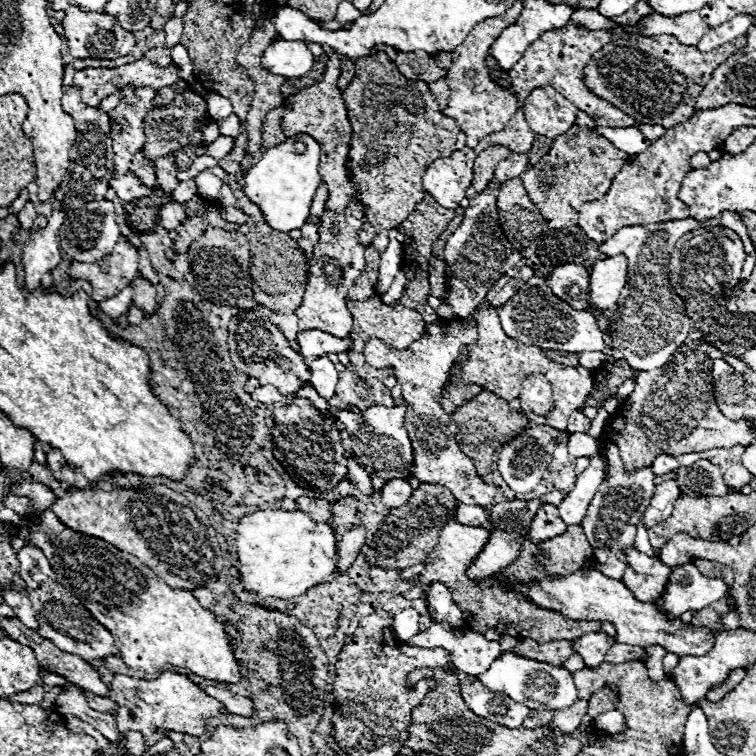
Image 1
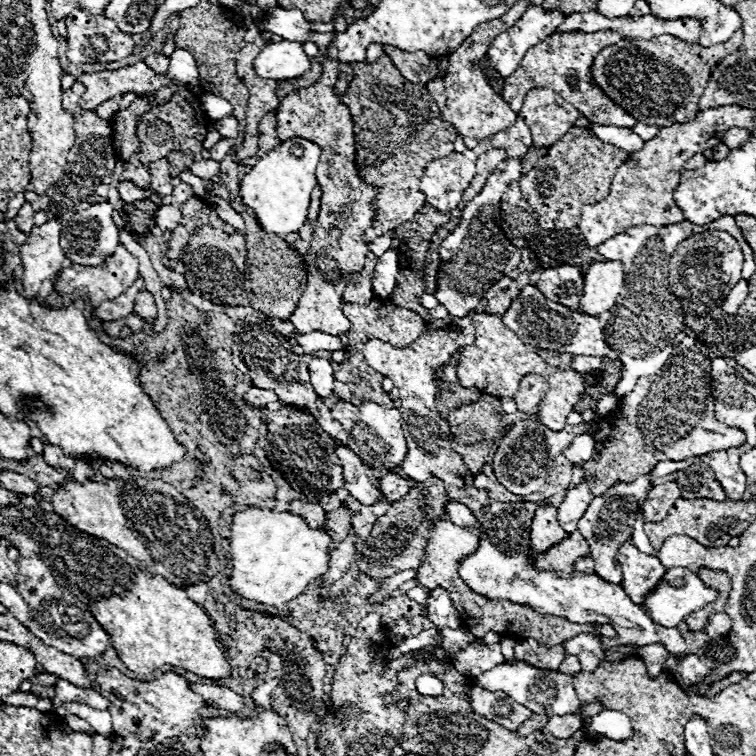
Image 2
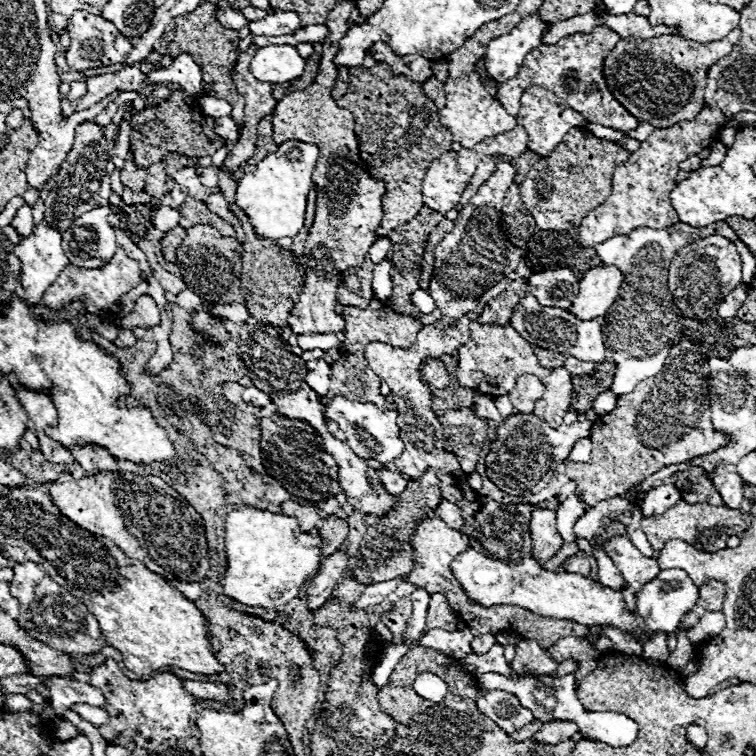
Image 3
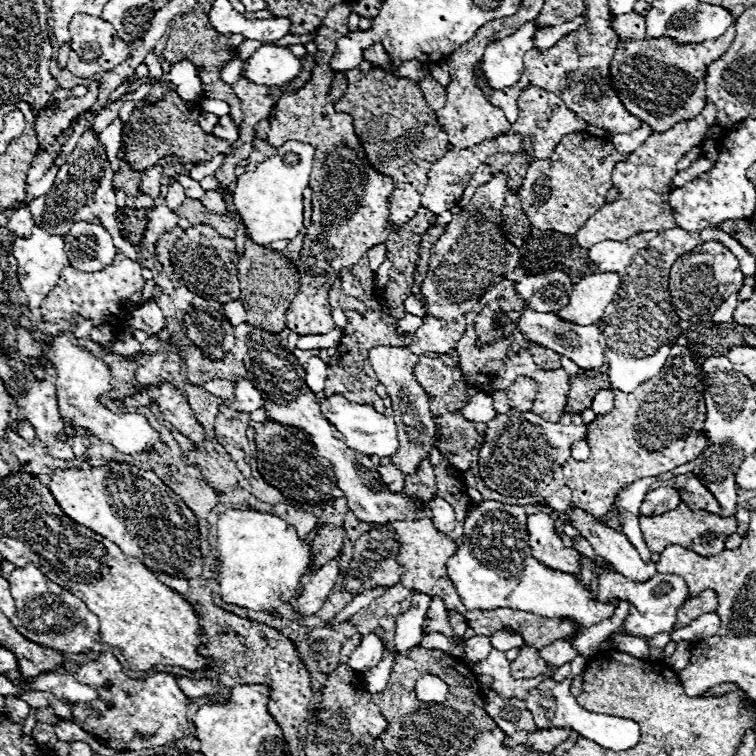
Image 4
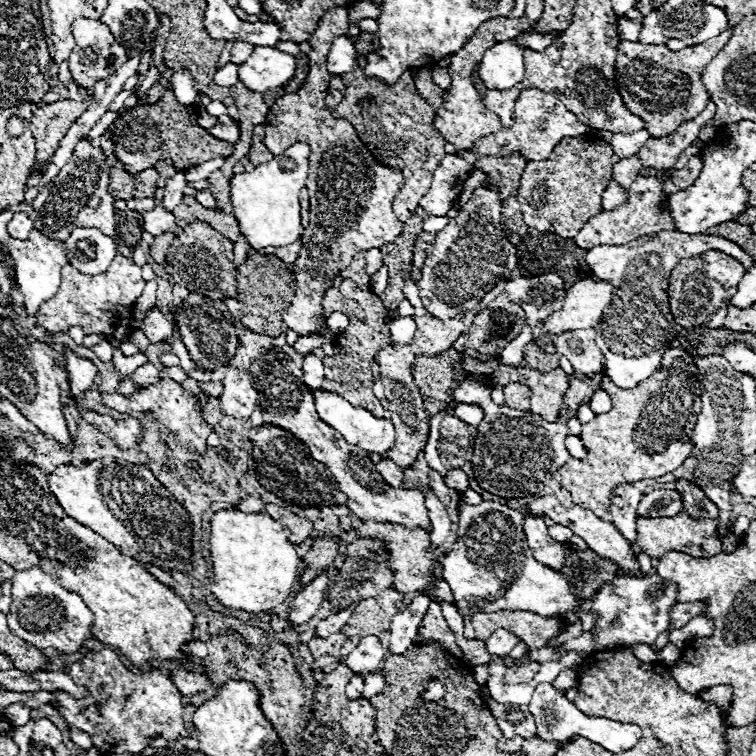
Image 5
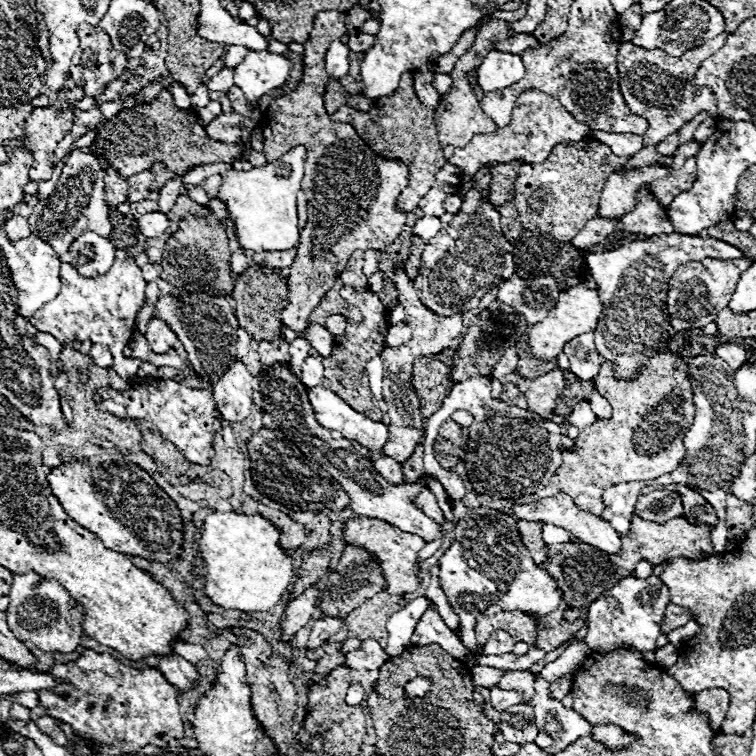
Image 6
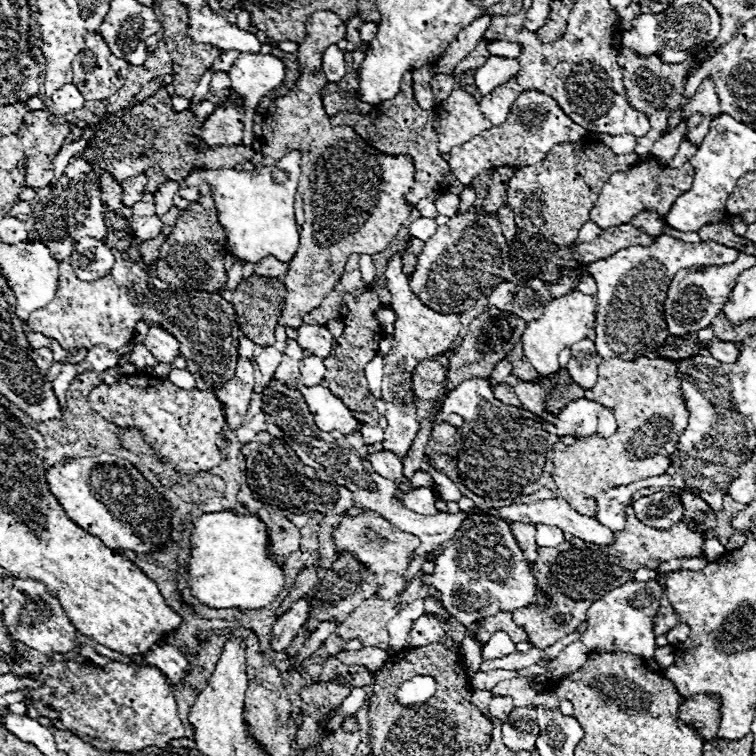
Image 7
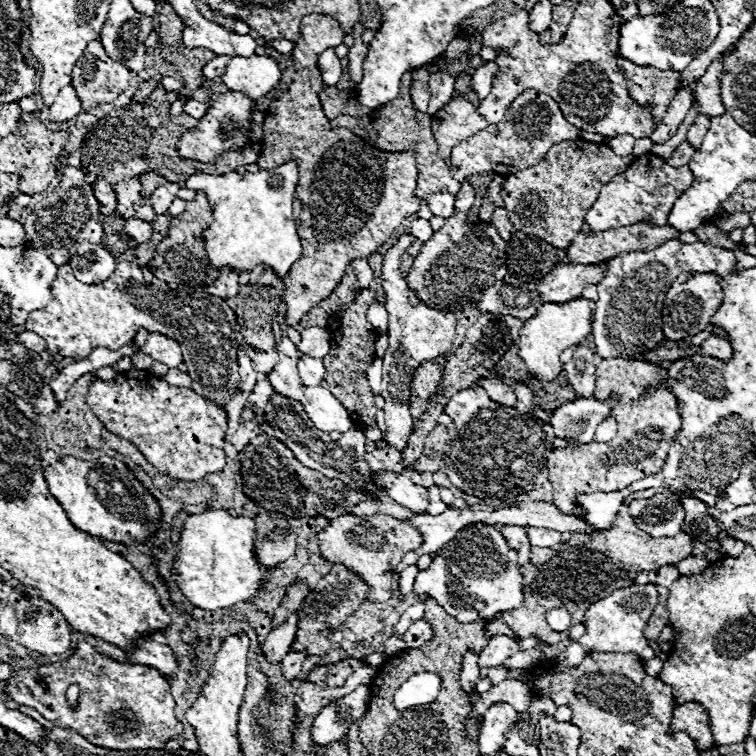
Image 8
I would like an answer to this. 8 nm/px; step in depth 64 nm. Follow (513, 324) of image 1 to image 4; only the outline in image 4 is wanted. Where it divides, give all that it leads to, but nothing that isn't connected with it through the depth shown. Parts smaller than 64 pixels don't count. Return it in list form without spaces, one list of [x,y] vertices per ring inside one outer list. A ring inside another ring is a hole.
[[[526,304],[522,310],[522,316],[520,316],[520,322],[518,322],[518,330],[528,338],[530,344],[540,344],[562,356],[568,356],[584,370],[594,370],[606,362],[604,350],[598,342],[600,330],[594,324],[590,324],[590,326],[568,324],[566,320],[560,320],[560,316],[556,316],[556,312],[536,312],[536,310],[528,308],[528,304]]]

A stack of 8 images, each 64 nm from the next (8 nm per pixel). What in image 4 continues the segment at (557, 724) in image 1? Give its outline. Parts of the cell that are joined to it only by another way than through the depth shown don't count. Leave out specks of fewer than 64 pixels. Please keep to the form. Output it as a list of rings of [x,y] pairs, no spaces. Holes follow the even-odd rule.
[[[550,728],[550,730],[536,730],[528,736],[528,744],[540,752],[552,752],[560,742],[564,742],[572,734],[570,728]]]

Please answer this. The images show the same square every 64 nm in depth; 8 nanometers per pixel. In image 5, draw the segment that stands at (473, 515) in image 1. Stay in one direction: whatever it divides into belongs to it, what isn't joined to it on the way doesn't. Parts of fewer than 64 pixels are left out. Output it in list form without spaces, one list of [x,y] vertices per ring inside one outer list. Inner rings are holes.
[[[432,492],[426,494],[426,508],[428,508],[430,522],[434,524],[432,542],[438,546],[448,538],[448,532],[452,530],[452,522],[450,522],[450,516],[446,512],[446,506]]]

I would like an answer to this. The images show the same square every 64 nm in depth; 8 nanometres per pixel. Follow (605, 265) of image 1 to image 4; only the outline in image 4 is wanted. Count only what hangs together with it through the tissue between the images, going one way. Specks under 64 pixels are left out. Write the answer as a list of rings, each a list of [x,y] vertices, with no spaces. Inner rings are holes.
[[[596,272],[574,284],[570,304],[558,314],[576,324],[594,324],[604,316],[606,306],[616,298],[620,278],[614,272]]]

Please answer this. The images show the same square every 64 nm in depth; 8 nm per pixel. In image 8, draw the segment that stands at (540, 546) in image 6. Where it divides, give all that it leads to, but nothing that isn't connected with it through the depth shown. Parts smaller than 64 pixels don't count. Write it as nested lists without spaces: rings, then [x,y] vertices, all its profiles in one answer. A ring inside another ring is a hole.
[[[502,526],[502,534],[508,536],[506,540],[510,542],[510,546],[518,552],[520,556],[520,566],[526,564],[530,560],[530,540],[528,540],[528,528],[520,528],[520,526]]]

